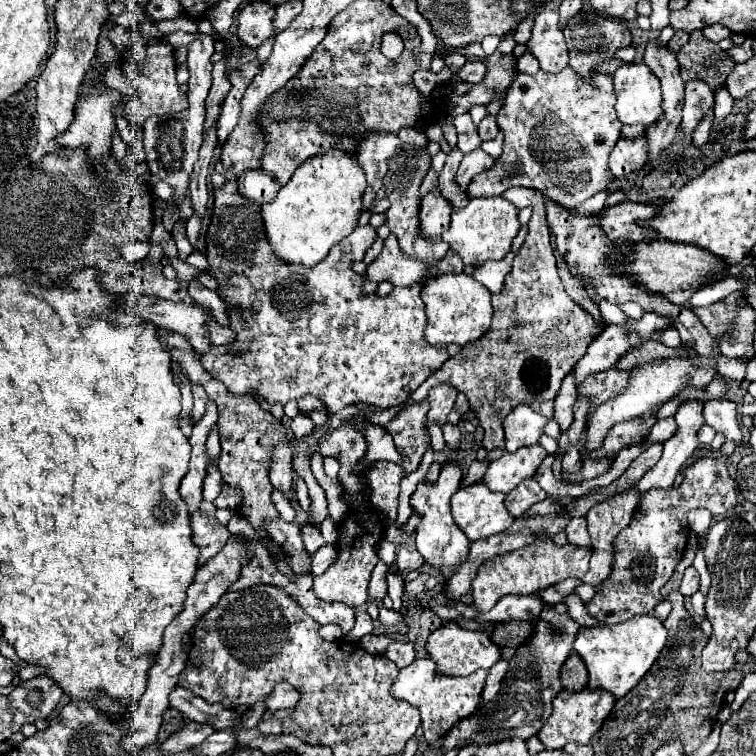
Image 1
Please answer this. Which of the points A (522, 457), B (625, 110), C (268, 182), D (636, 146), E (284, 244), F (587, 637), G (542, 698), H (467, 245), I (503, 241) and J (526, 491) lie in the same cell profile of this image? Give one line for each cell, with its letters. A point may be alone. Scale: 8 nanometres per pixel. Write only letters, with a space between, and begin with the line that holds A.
A
B
C
D
E
F
G
H I
J

